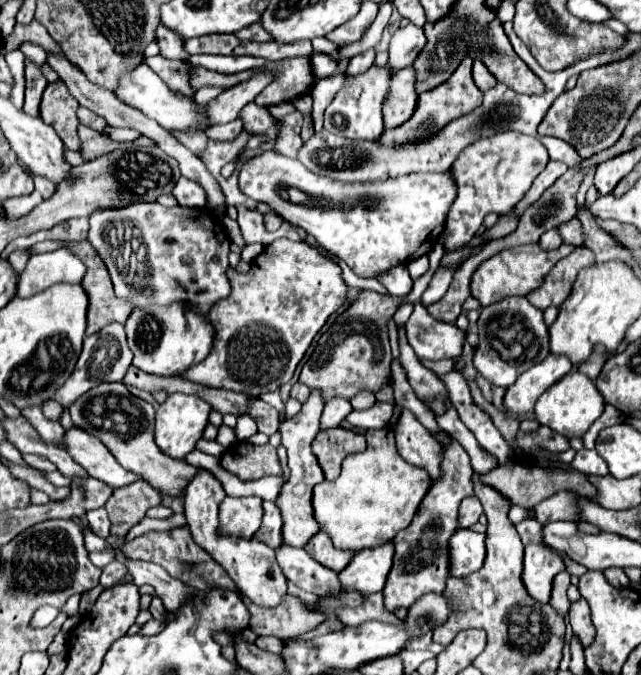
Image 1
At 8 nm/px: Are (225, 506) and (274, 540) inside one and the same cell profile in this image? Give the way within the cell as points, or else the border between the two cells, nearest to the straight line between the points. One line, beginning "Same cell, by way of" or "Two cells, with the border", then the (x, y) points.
Two cells, with the border (253, 537), (255, 535), (255, 532), (257, 532), (261, 525), (263, 515), (262, 500)

